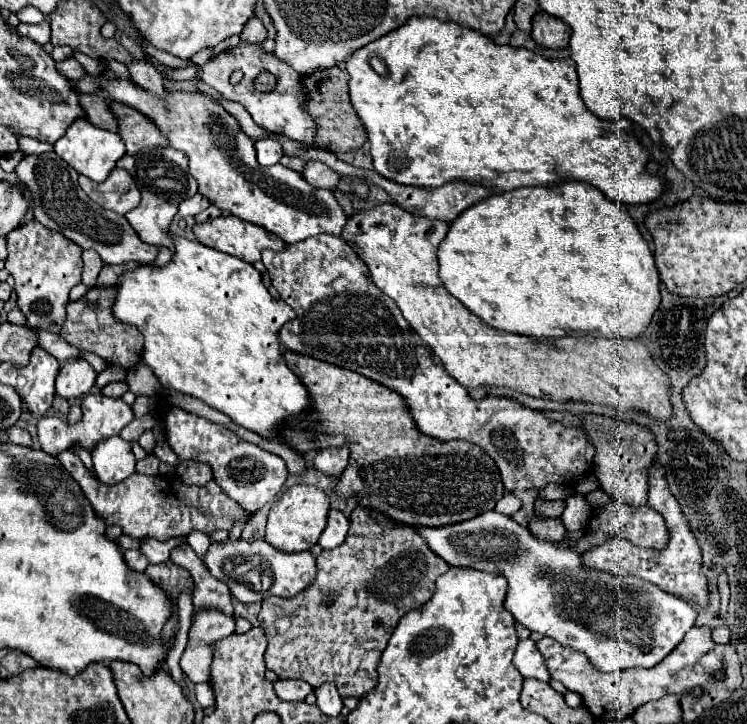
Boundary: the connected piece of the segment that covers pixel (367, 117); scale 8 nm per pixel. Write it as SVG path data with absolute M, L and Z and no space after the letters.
M411 17L407 23L397 27L395 31L383 35L381 39L369 43L367 47L355 51L347 59L347 73L349 73L349 93L351 103L361 117L367 137L371 143L371 157L373 157L373 169L383 175L385 179L391 179L401 185L413 185L413 187L439 187L449 181L461 179L467 183L483 185L493 191L511 191L517 187L531 187L531 185L549 185L549 183L565 183L565 181L585 181L599 191L603 191L609 199L623 203L623 205L643 205L653 203L657 197L669 191L669 183L657 175L651 175L645 171L645 165L649 161L649 151L629 133L617 131L616 123L603 121L595 117L579 97L579 85L577 85L577 73L575 73L575 61L567 59L545 59L543 55L523 49L523 47L511 47L511 45L497 45L487 35L475 33L467 27L461 27L457 23L443 23L433 17Z

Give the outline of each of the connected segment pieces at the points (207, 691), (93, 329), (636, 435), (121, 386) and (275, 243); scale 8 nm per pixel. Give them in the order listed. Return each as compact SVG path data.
M209 683L195 685L195 697L201 703L201 707L209 707L209 705L215 703L215 697L213 697L213 691L211 691L211 685Z
M91 287L81 299L71 301L67 305L67 319L61 327L61 337L85 351L93 351L95 355L103 357L109 365L121 365L125 369L131 369L137 365L141 351L143 351L143 335L137 331L137 327L119 323L119 319L113 317L113 301L117 295L117 287Z
M585 415L585 433L597 449L595 455L595 471L597 479L601 481L603 491L616 500L633 507L647 503L647 467L651 465L657 443L653 435L637 425L621 425L611 417L601 415Z
M121 381L121 383L107 383L101 393L103 395L109 395L109 397L121 397L125 391L129 391L129 385L127 381Z
M221 215L205 223L195 223L193 233L205 247L239 257L247 263L259 261L263 249L281 251L285 247L277 235L271 235L263 227L255 227L233 215Z

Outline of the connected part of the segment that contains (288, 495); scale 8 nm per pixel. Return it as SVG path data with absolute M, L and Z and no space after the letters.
M293 485L271 507L265 541L285 553L307 551L317 543L321 531L325 529L327 513L329 513L329 497L325 495L325 491L311 485Z

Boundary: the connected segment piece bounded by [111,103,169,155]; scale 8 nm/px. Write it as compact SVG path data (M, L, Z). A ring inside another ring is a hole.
M111 103L111 109L119 121L119 135L127 147L129 155L139 153L145 147L167 147L167 137L147 119L147 115L135 111L133 107Z

